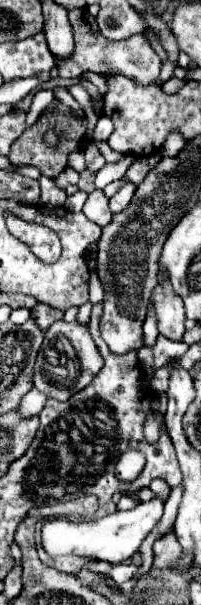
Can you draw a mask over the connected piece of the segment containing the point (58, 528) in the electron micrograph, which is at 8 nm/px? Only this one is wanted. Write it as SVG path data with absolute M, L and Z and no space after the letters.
M153 480L151 490L155 492L155 498L151 502L141 502L133 510L127 512L115 512L105 518L95 520L67 520L67 518L53 518L47 520L41 528L41 546L49 556L83 556L91 560L103 560L111 564L121 564L127 558L131 558L145 536L153 530L153 526L159 522L163 514L163 502L169 496L171 488L165 484L165 480Z

